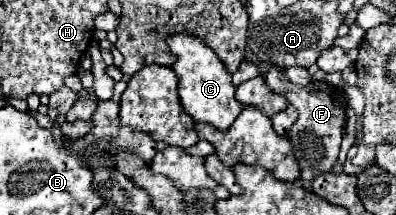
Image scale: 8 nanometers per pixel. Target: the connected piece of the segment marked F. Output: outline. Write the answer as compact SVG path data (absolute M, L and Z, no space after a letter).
M271 67L267 73L265 73L265 83L281 93L289 105L293 105L297 111L299 111L299 119L295 123L295 127L291 129L291 135L289 135L289 141L293 143L293 155L297 157L299 161L299 167L301 167L301 185L305 189L311 187L311 179L317 175L317 173L327 173L331 171L333 163L337 161L337 155L339 155L339 147L341 147L341 137L343 137L343 129L345 129L345 107L347 107L347 101L345 101L345 95L339 87L333 87L325 81L311 81L307 85L293 85L281 67Z

